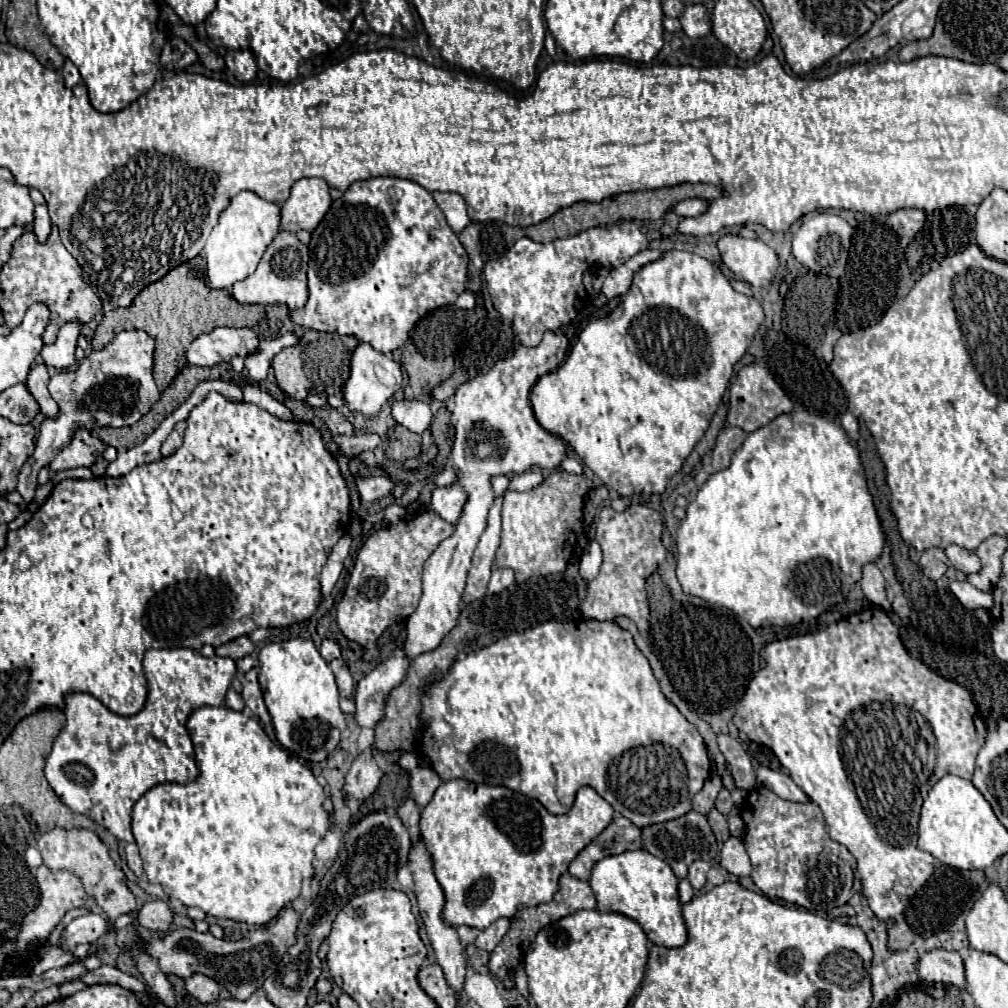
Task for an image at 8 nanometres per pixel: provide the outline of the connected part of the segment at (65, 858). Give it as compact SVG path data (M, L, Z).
M53 828L45 834L41 834L41 838L37 840L37 850L41 852L47 868L67 870L67 872L79 876L87 896L95 898L97 906L109 916L109 920L115 920L119 914L125 914L125 912L137 912L135 898L125 884L125 874L121 870L117 870L115 862L109 856L107 846L97 838L95 832L79 830L79 828L73 828L73 830Z

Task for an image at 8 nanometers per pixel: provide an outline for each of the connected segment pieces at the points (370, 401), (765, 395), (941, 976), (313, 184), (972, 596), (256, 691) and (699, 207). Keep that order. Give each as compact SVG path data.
M361 342L349 360L349 378L341 390L343 402L351 412L375 418L381 412L381 408L387 404L387 400L401 388L401 382L403 382L401 366L389 356L373 350L373 346Z
M749 364L749 366L745 366L739 372L737 380L733 382L729 394L731 394L731 398L729 398L727 424L743 428L745 432L755 432L761 426L769 424L779 414L787 414L787 412L793 410L791 400L783 394L781 386L773 380L773 376L769 374L769 370L765 366L761 366L761 364Z
M931 950L925 952L919 960L919 976L925 982L947 982L959 990L967 988L965 972L963 972L963 958L959 952L947 950Z
M299 178L291 186L291 196L285 200L281 206L281 228L287 232L299 232L299 230L309 230L313 232L317 224L323 220L325 212L331 206L331 196L329 196L329 186L321 178Z
M951 582L951 592L957 596L957 600L967 610L975 610L975 608L987 608L989 610L993 606L991 594L977 590L969 582Z
M257 666L243 674L243 678L241 678L241 684L243 684L241 696L243 696L243 700L245 700L245 706L251 708L253 716L255 716L261 724L269 726L269 724L271 724L271 716L269 716L269 712L267 712L267 708L265 708L265 704L263 704L263 692L261 692L261 686L259 686L259 682L257 682L257 674L259 674L259 668L257 668Z
M693 198L693 200L681 200L679 204L673 206L673 212L681 218L689 218L689 216L699 216L707 210L707 202Z

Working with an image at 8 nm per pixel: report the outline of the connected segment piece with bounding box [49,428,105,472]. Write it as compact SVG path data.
M81 428L75 432L71 444L65 446L61 450L61 454L55 456L55 460L49 464L49 468L53 472L69 470L69 468L81 468L81 466L89 468L101 458L103 450L105 450L105 444L99 438L91 436L85 428Z

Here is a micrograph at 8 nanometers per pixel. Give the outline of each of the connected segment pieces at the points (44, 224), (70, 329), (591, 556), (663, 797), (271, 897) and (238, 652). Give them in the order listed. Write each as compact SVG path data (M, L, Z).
M35 206L35 220L33 220L33 234L39 242L45 242L51 232L51 222L47 214L47 206Z
M77 322L65 324L59 330L57 342L53 346L45 346L41 350L41 356L47 366L53 366L57 370L65 370L75 364L75 346L77 346L77 336L81 334L81 326Z
M593 540L593 542L589 542L589 546L587 546L587 550L585 550L583 558L581 558L579 572L587 582L591 582L599 574L599 566L601 566L601 548Z
M549 620L525 632L513 632L493 642L491 646L481 648L479 652L469 652L463 660L461 658L455 660L449 672L441 680L435 680L429 686L429 690L423 692L421 702L423 702L423 708L421 708L419 720L425 722L423 732L421 732L421 748L423 748L423 754L431 760L431 766L435 768L435 772L439 772L441 780L463 778L475 784L505 786L505 788L525 794L527 798L539 800L551 814L565 814L573 806L577 790L581 786L591 786L599 792L599 796L603 796L613 806L613 810L629 818L635 826L639 828L651 826L651 824L675 820L687 814L691 810L691 798L703 788L705 780L711 774L711 762L709 762L707 748L705 748L701 734L665 698L665 694L659 688L657 678L653 676L653 670L647 658L637 650L631 634L613 620L573 620L573 622Z
M201 706L189 716L187 732L189 732L193 748L195 748L195 762L197 762L197 768L199 768L199 776L193 782L187 782L187 784L159 784L159 786L153 786L133 806L131 826L133 826L133 836L135 836L135 840L139 844L139 850L141 850L141 860L143 860L145 874L147 874L151 884L157 882L169 898L175 898L175 900L183 902L185 906L199 906L205 914L211 914L211 916L217 916L217 918L229 918L229 920L237 920L237 922L263 926L269 920L273 920L287 902L295 900L301 892L303 880L313 876L315 846L323 840L325 832L331 826L329 814L323 810L325 790L319 786L317 778L313 776L313 772L309 768L299 764L299 760L291 758L277 742L271 742L267 738L267 734L263 732L263 728L259 726L259 722L245 716L243 712L231 710L227 706Z
M241 636L241 638L235 638L219 648L215 648L217 656L227 656L227 658L233 658L233 660L239 660L239 658L245 658L249 656L251 652L255 650L255 644L251 642L249 636Z

